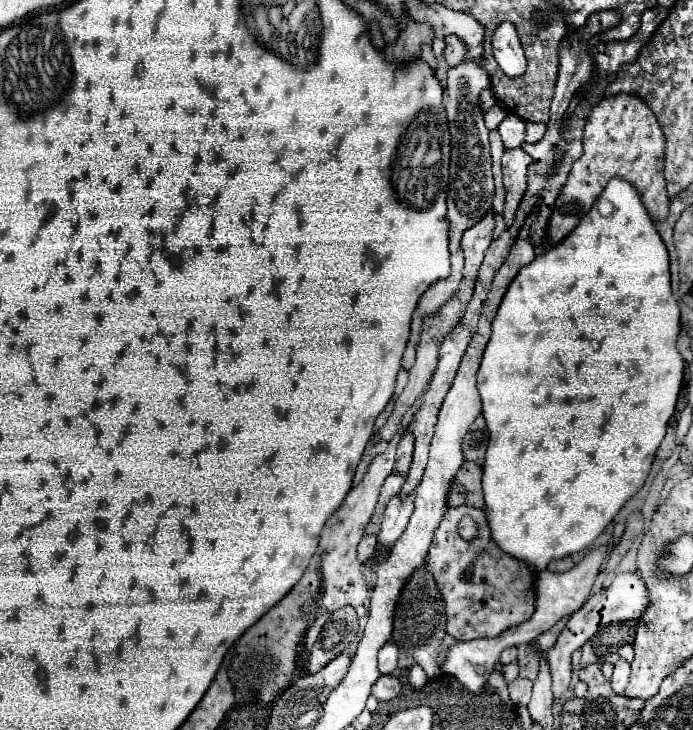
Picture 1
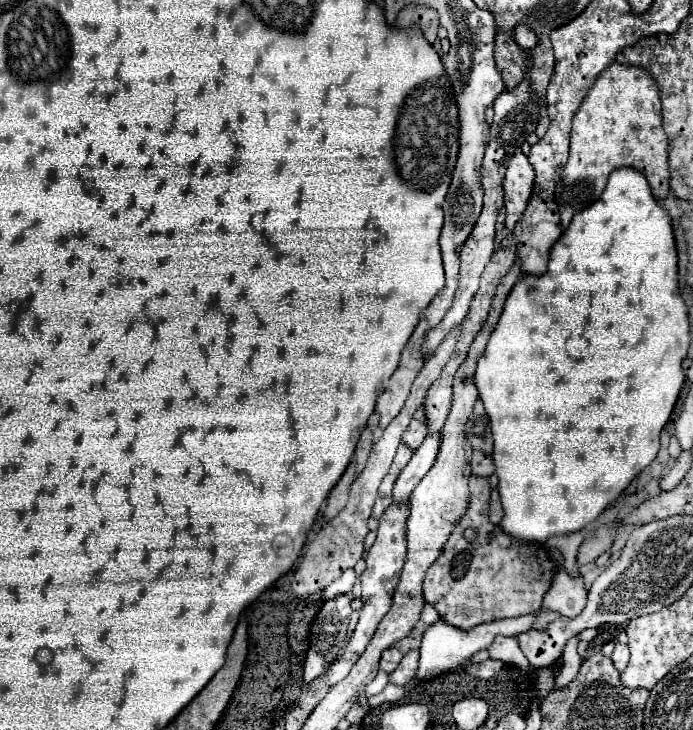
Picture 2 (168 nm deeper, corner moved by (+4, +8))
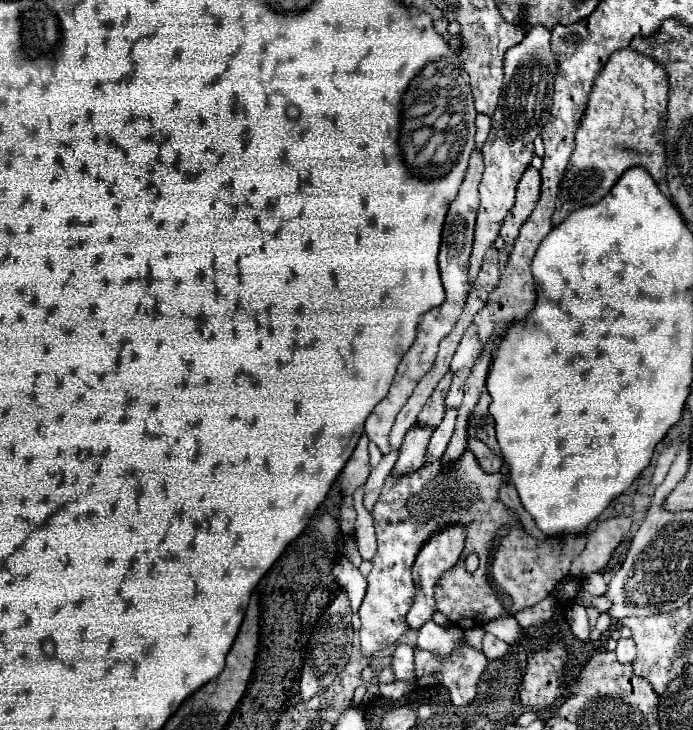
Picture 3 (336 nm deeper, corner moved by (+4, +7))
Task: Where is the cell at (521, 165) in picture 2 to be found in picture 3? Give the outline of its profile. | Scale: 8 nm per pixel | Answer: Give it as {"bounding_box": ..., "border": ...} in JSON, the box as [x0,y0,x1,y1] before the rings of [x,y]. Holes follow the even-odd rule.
{"bounding_box":[500,168,540,244],"border":[[[528,168],[522,174],[522,180],[518,182],[518,190],[516,190],[516,204],[514,208],[508,212],[502,228],[500,228],[500,236],[506,244],[514,244],[520,226],[526,222],[526,218],[532,214],[532,210],[536,208],[536,202],[540,198],[540,172],[536,168]]]}

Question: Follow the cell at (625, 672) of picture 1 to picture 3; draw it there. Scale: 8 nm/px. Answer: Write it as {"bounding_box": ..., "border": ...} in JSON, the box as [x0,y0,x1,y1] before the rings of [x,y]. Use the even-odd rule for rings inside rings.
{"bounding_box":[616,638,636,662],"border":[[[620,638],[620,640],[618,640],[616,654],[618,654],[618,660],[620,660],[620,662],[632,662],[634,656],[636,656],[634,640],[632,640],[632,638]]]}

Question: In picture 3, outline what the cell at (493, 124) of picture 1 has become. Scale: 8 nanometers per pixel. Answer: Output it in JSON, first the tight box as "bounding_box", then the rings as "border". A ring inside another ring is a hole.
{"bounding_box":[470,26,558,282],"border":[[[532,26],[526,32],[524,40],[512,46],[504,56],[504,86],[498,108],[492,116],[492,130],[482,148],[484,174],[480,180],[480,208],[476,216],[474,250],[470,258],[470,282],[474,282],[474,278],[478,276],[486,250],[494,244],[504,216],[514,206],[518,180],[522,178],[534,156],[532,140],[542,132],[542,126],[548,120],[552,108],[554,76],[558,64],[550,50],[550,36],[550,30],[546,30],[544,26]]]}

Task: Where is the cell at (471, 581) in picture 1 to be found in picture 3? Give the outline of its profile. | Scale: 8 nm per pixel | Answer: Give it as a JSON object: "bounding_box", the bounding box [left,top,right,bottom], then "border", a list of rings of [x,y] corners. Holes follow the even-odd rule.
{"bounding_box":[360,450,518,656],"border":[[[464,450],[464,454],[448,468],[442,468],[438,460],[432,464],[426,464],[418,468],[412,474],[388,474],[382,494],[378,502],[374,504],[374,530],[378,540],[376,556],[372,558],[372,572],[368,574],[368,590],[364,596],[364,602],[360,606],[360,642],[362,652],[366,656],[372,656],[374,652],[394,644],[406,630],[406,614],[414,600],[414,580],[412,580],[412,564],[420,552],[420,548],[436,534],[436,530],[424,530],[424,526],[466,526],[466,542],[464,542],[464,556],[478,554],[480,566],[474,574],[468,574],[464,568],[464,558],[448,572],[440,582],[436,584],[436,602],[440,604],[440,612],[448,616],[448,620],[454,626],[460,626],[462,630],[468,630],[468,606],[486,606],[486,614],[504,614],[504,606],[500,598],[496,598],[496,586],[488,582],[488,562],[492,558],[494,540],[498,530],[504,524],[512,524],[518,518],[514,512],[510,512],[498,498],[498,488],[502,486],[502,474],[486,474],[476,456],[470,450]],[[426,486],[428,486],[428,498],[426,498]],[[388,506],[388,510],[384,510]],[[394,510],[406,510],[406,514],[394,514]],[[460,574],[468,574],[468,578],[460,578]],[[472,586],[472,590],[468,590]],[[458,590],[458,592],[448,592]],[[474,592],[474,596],[472,596]],[[380,628],[380,630],[378,630]],[[384,628],[384,630],[382,630]],[[390,632],[390,634],[388,634]]]}

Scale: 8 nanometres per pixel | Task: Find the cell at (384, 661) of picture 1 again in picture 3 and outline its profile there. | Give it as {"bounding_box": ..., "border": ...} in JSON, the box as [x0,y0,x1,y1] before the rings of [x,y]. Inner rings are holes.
{"bounding_box":[392,644,416,682],"border":[[[400,644],[392,656],[392,670],[396,674],[396,680],[410,682],[416,680],[414,674],[414,648],[408,644]]]}

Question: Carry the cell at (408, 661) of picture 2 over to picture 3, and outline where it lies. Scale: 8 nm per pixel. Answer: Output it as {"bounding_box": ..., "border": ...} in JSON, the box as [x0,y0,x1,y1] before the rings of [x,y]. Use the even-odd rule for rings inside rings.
{"bounding_box":[414,644,486,706],"border":[[[470,644],[458,646],[452,654],[444,656],[444,658],[440,658],[440,656],[436,656],[432,652],[424,652],[424,650],[416,648],[416,660],[414,662],[416,662],[416,676],[418,678],[422,678],[422,676],[434,676],[440,686],[444,686],[446,690],[450,690],[450,700],[452,700],[454,706],[466,706],[466,704],[470,704],[474,700],[480,674],[486,668],[486,656],[484,656],[484,652],[472,648]]]}

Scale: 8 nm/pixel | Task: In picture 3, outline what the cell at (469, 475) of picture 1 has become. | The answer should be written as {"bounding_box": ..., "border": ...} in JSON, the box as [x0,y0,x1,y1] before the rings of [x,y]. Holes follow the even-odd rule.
{"bounding_box":[468,438,502,472],"border":[[[468,438],[468,448],[474,452],[474,456],[478,458],[480,466],[486,470],[486,472],[500,472],[500,466],[502,466],[502,458],[492,454],[492,450],[480,442],[478,438]]]}

